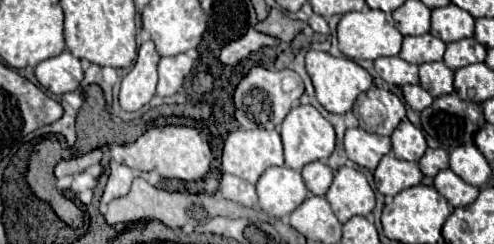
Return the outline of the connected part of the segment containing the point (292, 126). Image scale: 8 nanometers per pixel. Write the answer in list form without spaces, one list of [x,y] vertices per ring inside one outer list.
[[[312,105],[294,107],[282,121],[280,137],[282,137],[282,145],[284,145],[286,167],[290,167],[294,171],[300,171],[306,163],[312,163],[312,161],[326,161],[336,145],[334,127]]]

